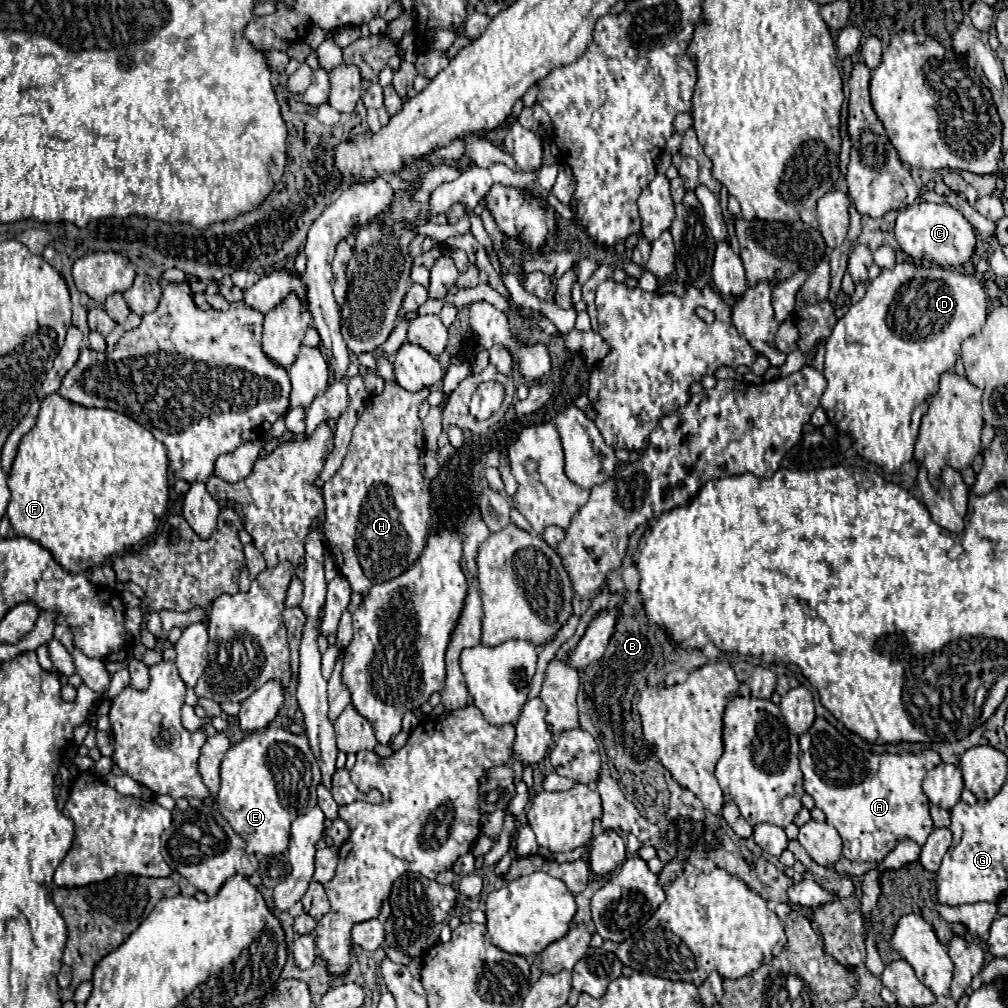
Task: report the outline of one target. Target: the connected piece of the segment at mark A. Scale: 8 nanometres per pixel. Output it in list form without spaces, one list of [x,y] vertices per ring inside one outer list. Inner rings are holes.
[[[816,717],[812,727],[808,729],[808,735],[810,735],[810,747],[804,749],[800,755],[800,769],[804,773],[804,791],[814,799],[816,807],[824,811],[826,823],[840,833],[844,843],[842,855],[846,859],[858,861],[858,863],[864,863],[864,861],[882,863],[882,859],[900,841],[910,839],[910,841],[916,841],[918,845],[926,843],[928,835],[934,831],[934,823],[930,817],[930,801],[922,791],[922,779],[930,769],[942,763],[936,751],[924,749],[920,753],[902,753],[902,755],[884,753],[880,757],[878,753],[856,747],[824,717]]]

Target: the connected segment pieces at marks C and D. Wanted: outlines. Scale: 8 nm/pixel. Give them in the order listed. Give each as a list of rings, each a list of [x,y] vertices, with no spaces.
[[[914,203],[904,209],[896,219],[896,241],[900,249],[916,261],[928,259],[942,267],[960,267],[970,261],[976,249],[976,231],[966,217],[950,205],[938,203]]]
[[[898,263],[890,271],[888,269],[882,269],[882,273],[874,281],[870,281],[866,285],[864,297],[858,303],[854,303],[848,309],[848,313],[834,325],[834,329],[832,329],[828,341],[826,341],[824,377],[826,377],[828,385],[826,385],[826,389],[822,393],[822,399],[820,399],[820,405],[826,411],[830,423],[834,423],[842,433],[846,433],[852,439],[852,445],[858,451],[858,455],[862,455],[866,461],[876,463],[878,467],[882,467],[884,473],[898,473],[900,467],[902,467],[902,463],[912,461],[912,451],[914,451],[914,441],[918,437],[920,417],[924,415],[924,411],[928,411],[928,399],[938,391],[938,379],[940,379],[940,375],[954,369],[954,363],[956,363],[956,359],[960,355],[962,341],[980,333],[980,329],[982,329],[984,321],[986,321],[986,309],[988,309],[988,303],[986,303],[986,293],[982,289],[982,285],[972,275],[964,275],[964,273],[958,273],[954,269],[916,267],[914,263]]]

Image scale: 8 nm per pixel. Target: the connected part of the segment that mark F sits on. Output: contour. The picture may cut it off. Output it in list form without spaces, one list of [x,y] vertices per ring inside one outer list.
[[[52,393],[48,395],[42,403],[40,403],[40,413],[36,419],[36,425],[22,437],[20,445],[18,445],[18,453],[16,459],[12,463],[12,471],[8,475],[8,487],[10,487],[10,503],[8,503],[8,519],[10,525],[14,529],[16,535],[28,537],[38,541],[42,547],[46,547],[54,559],[70,573],[82,573],[82,571],[90,571],[92,567],[98,567],[100,563],[106,561],[106,557],[116,555],[136,543],[140,543],[142,539],[150,537],[156,531],[156,525],[160,521],[160,517],[164,515],[166,507],[168,507],[168,457],[166,457],[166,447],[154,439],[154,435],[144,429],[142,425],[138,425],[136,421],[132,421],[130,417],[126,417],[124,413],[112,411],[112,409],[90,409],[90,407],[82,407],[78,403],[72,403],[64,397],[60,397],[60,393]]]

